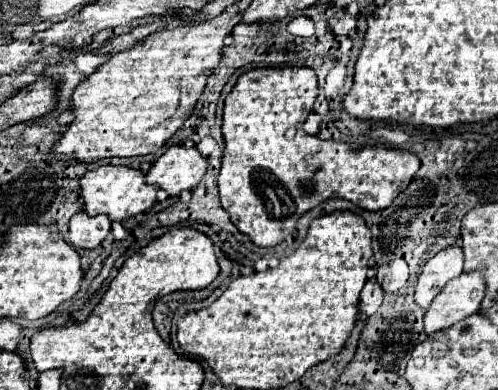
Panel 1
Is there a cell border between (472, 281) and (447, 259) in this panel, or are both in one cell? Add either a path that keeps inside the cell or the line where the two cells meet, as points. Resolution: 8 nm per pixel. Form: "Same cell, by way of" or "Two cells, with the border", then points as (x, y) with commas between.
Two cells, with the border (425, 311), (430, 307), (432, 300), (440, 294), (442, 288), (450, 280), (460, 276), (464, 271)

